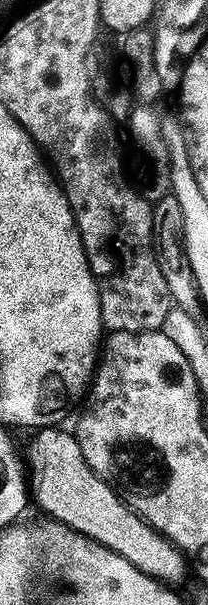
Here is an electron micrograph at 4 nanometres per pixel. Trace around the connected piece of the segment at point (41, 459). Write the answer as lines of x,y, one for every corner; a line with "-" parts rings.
48,427
38,430
32,437
35,438
27,445
25,463
29,470
29,489
34,504
36,501
50,520
68,525
73,531
121,555
121,559
129,559
137,571
168,587
189,573
189,562
181,550
144,521
120,494
87,466
74,432
67,430
66,433
63,427

